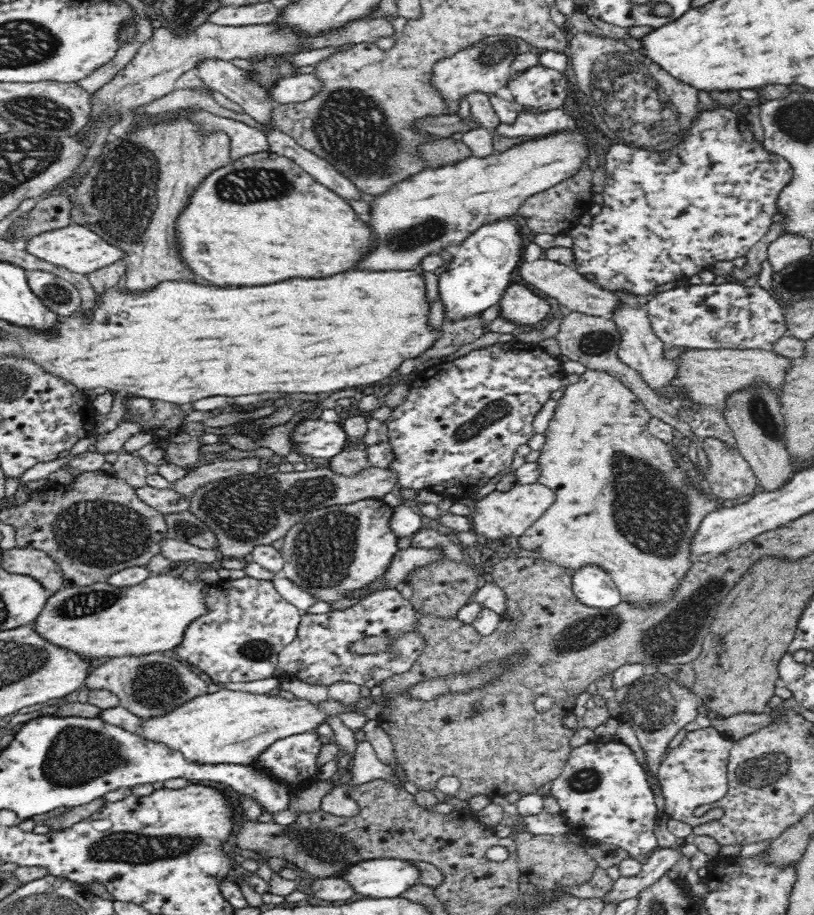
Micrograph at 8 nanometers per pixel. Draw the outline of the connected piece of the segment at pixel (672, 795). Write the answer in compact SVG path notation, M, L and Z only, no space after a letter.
M709 725L707 728L688 731L680 746L676 746L664 754L655 774L660 784L661 795L664 798L662 812L668 818L685 822L693 828L700 826L700 822L696 822L696 815L694 814L696 808L702 805L711 805L720 800L728 791L727 766L734 744L732 739L724 736L714 726Z

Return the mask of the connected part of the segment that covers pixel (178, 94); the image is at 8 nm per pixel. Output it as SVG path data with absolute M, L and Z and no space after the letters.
M189 88L173 90L170 94L158 98L149 104L145 104L142 109L149 114L162 114L176 110L178 108L196 107L204 109L216 116L236 119L246 125L256 127L262 131L260 123L256 122L246 113L236 113L220 106L215 99L208 94L200 93L198 90Z

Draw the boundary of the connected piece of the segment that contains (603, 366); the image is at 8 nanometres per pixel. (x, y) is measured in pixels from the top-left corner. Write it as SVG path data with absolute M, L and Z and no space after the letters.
M571 312L561 319L558 333L553 338L560 348L560 354L567 356L570 361L579 362L586 369L606 372L613 378L622 381L624 386L628 387L643 402L652 417L667 422L670 426L682 432L683 436L688 436L691 440L695 440L698 443L698 447L701 447L701 438L696 437L692 433L690 425L682 421L680 415L676 413L676 404L656 395L654 389L648 386L648 383L636 371L620 362L616 354L620 344L620 333L610 316L590 316L589 314Z

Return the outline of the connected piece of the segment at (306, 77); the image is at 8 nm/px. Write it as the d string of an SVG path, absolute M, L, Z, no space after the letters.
M311 74L283 76L268 86L269 97L276 105L289 105L304 103L310 100L314 94L320 92L320 80Z

